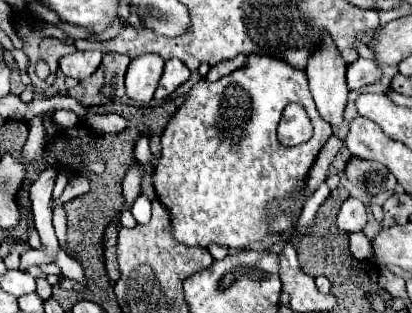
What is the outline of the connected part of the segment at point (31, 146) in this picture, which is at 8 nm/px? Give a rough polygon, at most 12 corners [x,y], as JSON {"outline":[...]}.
{"outline":[[38,115],[28,123],[30,135],[22,155],[26,163],[36,163],[44,155],[42,121]]}

